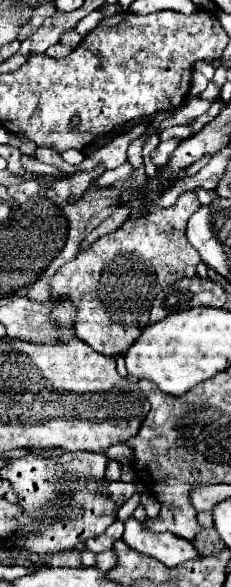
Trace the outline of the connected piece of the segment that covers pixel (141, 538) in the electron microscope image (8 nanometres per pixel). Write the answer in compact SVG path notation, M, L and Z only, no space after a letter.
M134 517L126 521L126 531L122 539L136 551L156 557L168 567L176 567L188 559L196 559L198 553L194 551L190 541L176 537L174 533L152 533L144 529L144 523L138 523Z

